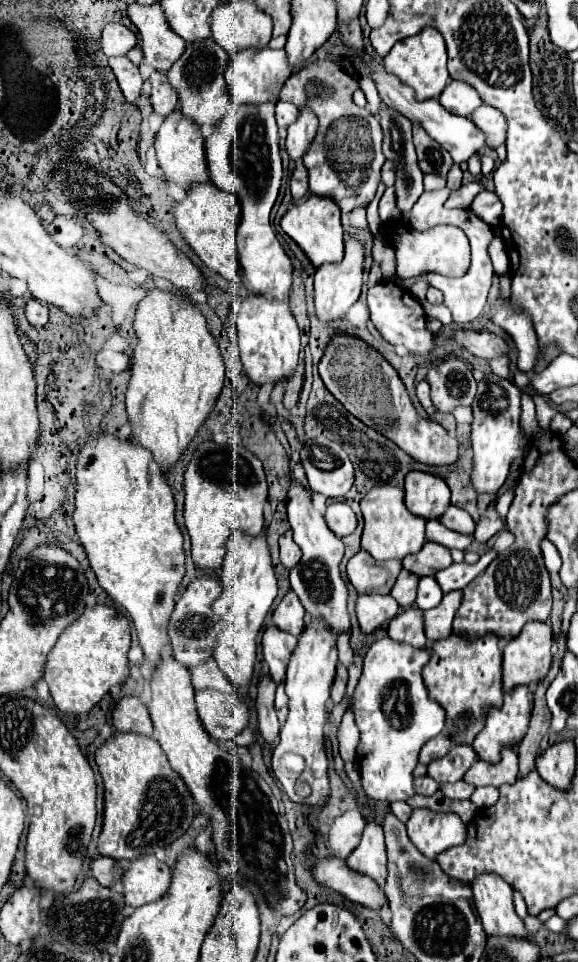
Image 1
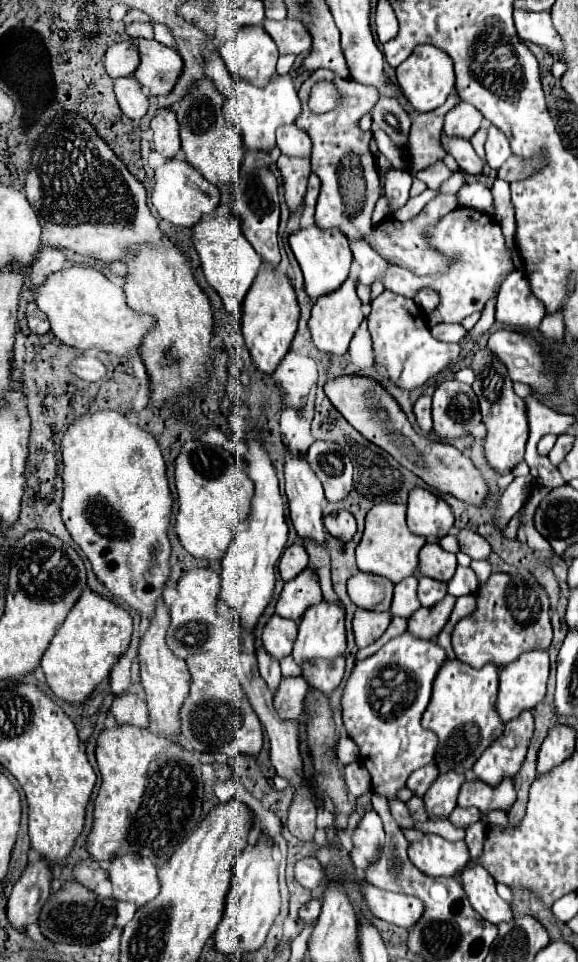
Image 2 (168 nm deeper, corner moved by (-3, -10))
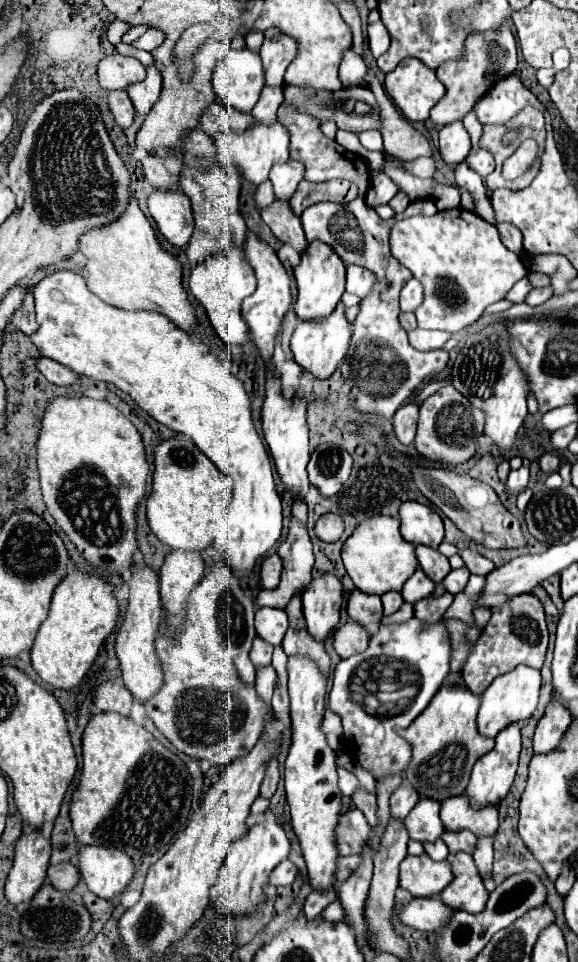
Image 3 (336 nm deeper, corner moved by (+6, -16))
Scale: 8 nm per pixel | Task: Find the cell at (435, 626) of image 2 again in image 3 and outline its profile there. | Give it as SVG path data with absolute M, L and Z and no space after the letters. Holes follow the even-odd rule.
M436 584L436 592L426 598L426 600L420 600L414 604L414 616L418 620L424 620L428 624L434 624L434 622L440 622L444 612L450 608L454 596L450 592L444 590L442 584Z

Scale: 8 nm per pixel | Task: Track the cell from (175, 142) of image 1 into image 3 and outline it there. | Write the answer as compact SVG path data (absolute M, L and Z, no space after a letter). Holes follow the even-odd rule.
M156 192L148 196L148 212L158 224L158 230L164 234L164 238L174 244L174 246L186 246L192 232L194 232L194 216L192 216L192 206L190 200L184 192Z

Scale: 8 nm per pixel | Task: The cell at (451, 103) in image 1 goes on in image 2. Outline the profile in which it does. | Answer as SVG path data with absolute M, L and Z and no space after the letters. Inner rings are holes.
M459 102L453 110L447 112L443 132L447 136L469 140L479 130L481 120L483 120L481 112L477 112L473 106L469 106L469 102Z

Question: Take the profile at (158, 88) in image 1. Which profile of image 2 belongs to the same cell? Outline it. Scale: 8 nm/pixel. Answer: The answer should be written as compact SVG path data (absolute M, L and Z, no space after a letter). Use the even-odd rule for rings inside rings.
M161 108L157 116L151 120L153 140L151 146L155 152L163 156L163 160L171 160L179 154L179 124L173 110Z

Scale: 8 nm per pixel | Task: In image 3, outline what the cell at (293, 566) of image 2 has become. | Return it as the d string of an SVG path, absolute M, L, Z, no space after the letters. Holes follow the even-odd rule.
M270 554L264 558L260 566L260 584L262 588L276 588L280 584L280 574L284 570L284 562L280 560L278 554Z

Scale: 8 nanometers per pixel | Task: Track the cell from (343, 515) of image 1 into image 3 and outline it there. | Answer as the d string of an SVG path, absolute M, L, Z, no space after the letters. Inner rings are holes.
M324 514L316 520L314 530L322 542L338 542L344 532L344 522L336 514Z

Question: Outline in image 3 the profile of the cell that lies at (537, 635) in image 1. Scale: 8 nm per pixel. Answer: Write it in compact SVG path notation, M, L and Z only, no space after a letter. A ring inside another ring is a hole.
M518 666L508 674L498 676L490 688L482 694L482 706L478 712L478 730L484 736L496 738L496 734L506 728L512 722L526 720L534 714L536 704L538 704L538 692L540 692L540 670L528 668L528 666Z

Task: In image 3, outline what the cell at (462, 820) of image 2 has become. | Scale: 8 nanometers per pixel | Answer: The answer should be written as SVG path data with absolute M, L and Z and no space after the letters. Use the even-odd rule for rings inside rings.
M460 830L460 832L444 832L442 834L442 840L448 844L450 852L456 854L456 852L468 852L472 854L474 848L476 848L476 836L468 830Z

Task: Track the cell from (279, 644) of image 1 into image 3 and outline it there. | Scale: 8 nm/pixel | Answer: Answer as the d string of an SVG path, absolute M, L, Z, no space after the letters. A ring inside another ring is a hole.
M274 608L256 610L256 634L264 642L272 646L280 646L286 630L288 630L288 616L284 610L274 610Z

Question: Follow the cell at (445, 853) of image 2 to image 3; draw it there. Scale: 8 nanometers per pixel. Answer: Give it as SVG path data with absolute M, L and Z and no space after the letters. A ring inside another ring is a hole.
M428 854L406 856L400 864L400 886L412 896L438 896L452 880L448 862L434 862Z

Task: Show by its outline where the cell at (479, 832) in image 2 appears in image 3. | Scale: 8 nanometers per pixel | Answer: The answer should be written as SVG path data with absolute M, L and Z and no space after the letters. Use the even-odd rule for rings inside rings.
M458 852L458 854L450 854L446 860L452 864L454 880L440 894L442 902L454 910L480 914L486 908L488 892L474 864L474 858L464 852Z

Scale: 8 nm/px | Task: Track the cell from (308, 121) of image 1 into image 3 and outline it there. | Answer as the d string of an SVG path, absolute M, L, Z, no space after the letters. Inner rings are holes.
M274 200L270 206L266 206L262 210L262 220L270 226L270 230L274 232L274 236L280 242L292 244L298 252L302 252L306 248L306 238L304 238L304 230L302 230L302 222L300 218L292 212L290 204L284 204L282 200Z

